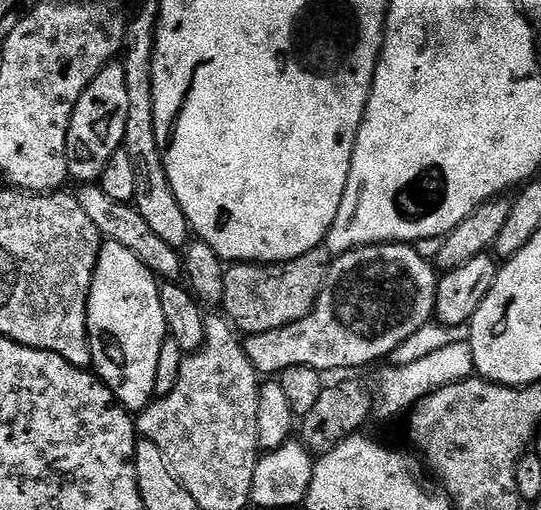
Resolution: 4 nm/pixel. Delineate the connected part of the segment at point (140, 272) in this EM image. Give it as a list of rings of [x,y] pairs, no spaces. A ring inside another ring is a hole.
[[[105,241],[102,244],[91,283],[87,311],[92,368],[102,383],[115,395],[119,404],[133,415],[148,407],[155,397],[155,370],[159,363],[159,351],[167,339],[163,303],[159,303],[160,294],[158,278],[139,259],[135,259],[135,255],[127,251],[127,247],[114,241]]]

